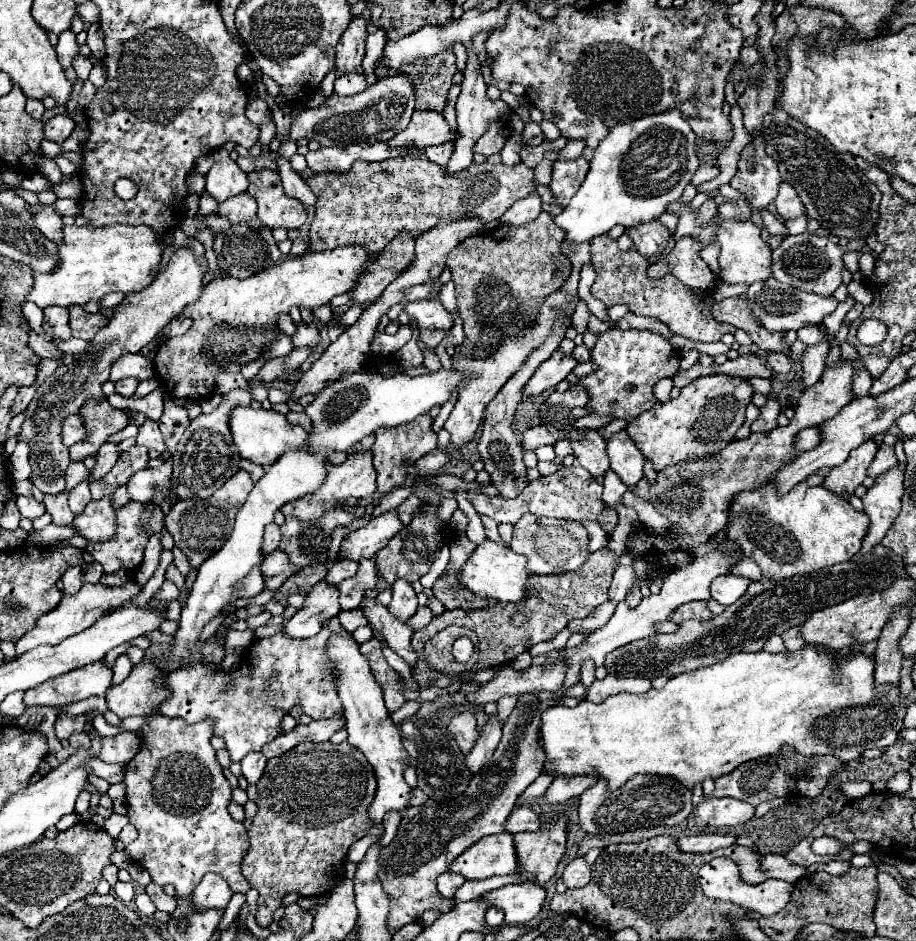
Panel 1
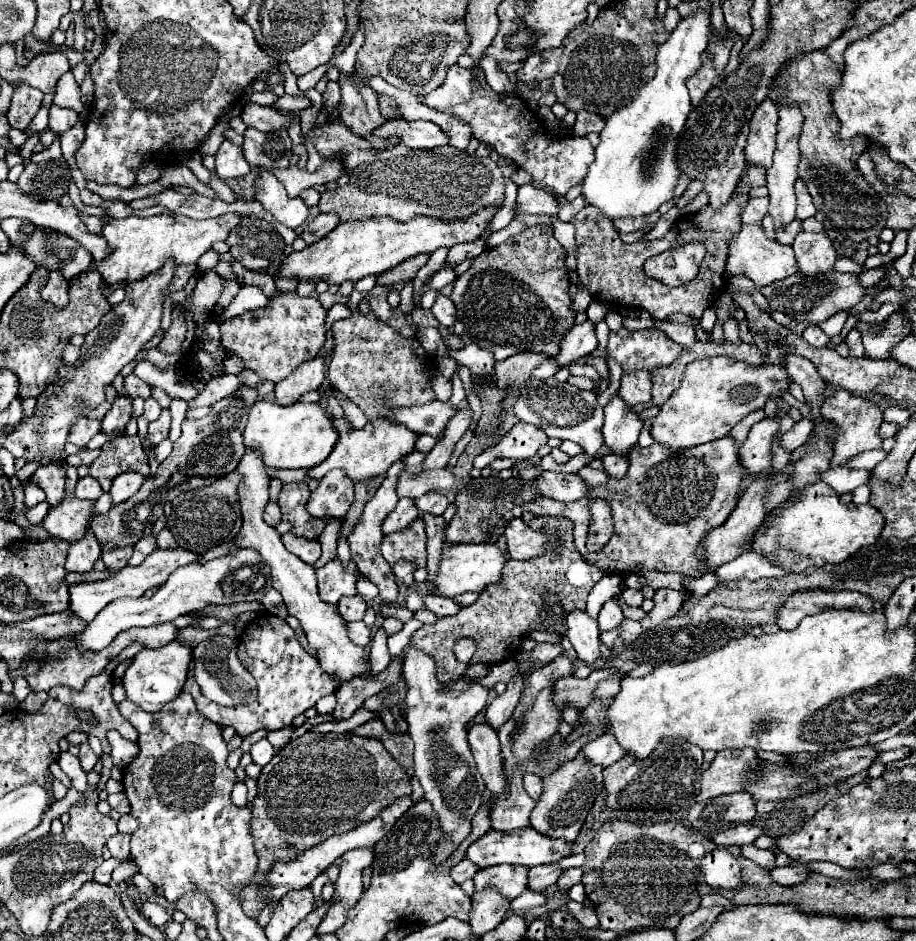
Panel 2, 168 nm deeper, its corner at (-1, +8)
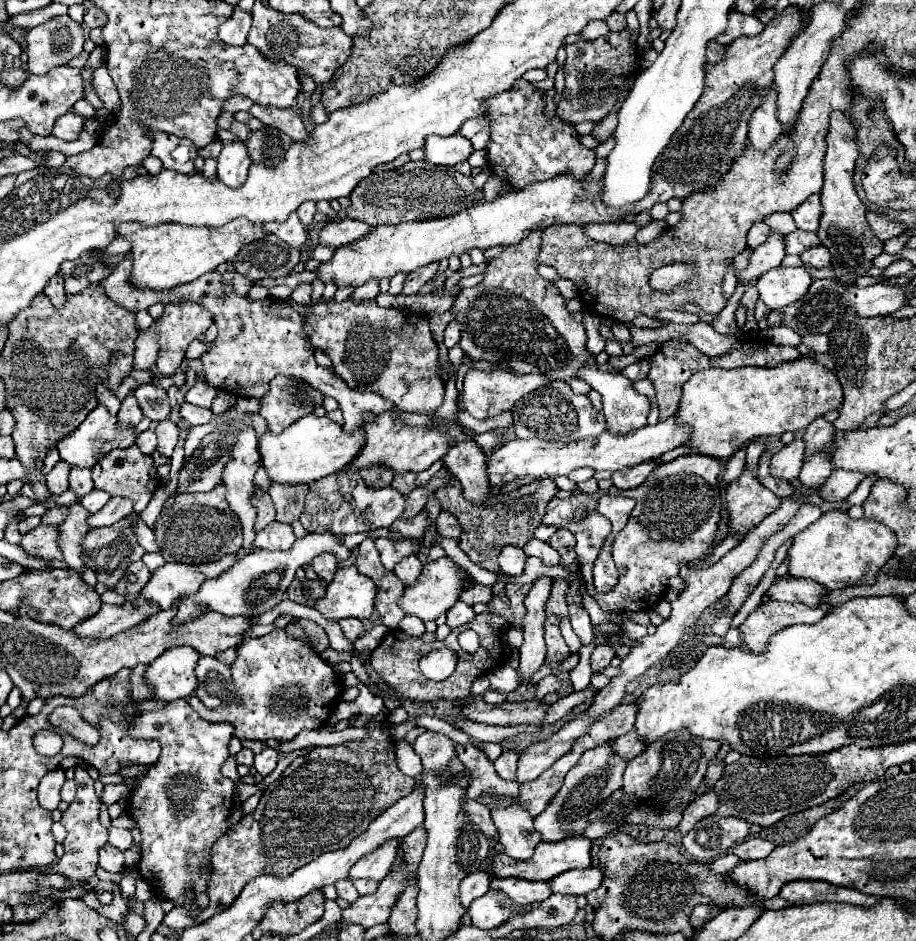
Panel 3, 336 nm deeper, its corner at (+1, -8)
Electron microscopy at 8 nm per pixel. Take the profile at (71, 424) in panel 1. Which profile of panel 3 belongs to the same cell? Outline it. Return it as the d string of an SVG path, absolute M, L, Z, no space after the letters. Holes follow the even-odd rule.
M97 406L75 432L71 432L65 440L61 440L61 444L57 444L57 450L61 454L61 460L69 462L71 466L93 468L103 454L115 448L129 448L135 444L135 440L135 426L121 426L115 414L111 414L105 406Z

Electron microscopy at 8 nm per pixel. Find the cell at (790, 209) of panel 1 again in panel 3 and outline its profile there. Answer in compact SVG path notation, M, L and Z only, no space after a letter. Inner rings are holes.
M813 194L791 216L793 216L797 228L801 228L801 230L817 230L821 214L823 214L823 210L821 210L819 194Z

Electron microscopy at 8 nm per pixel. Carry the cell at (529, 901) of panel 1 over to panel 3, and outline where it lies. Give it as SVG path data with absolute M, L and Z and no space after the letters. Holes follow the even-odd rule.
M585 868L585 870L575 870L575 872L563 872L563 876L555 876L555 880L551 880L549 884L551 888L555 888L555 892L581 896L599 888L603 878L605 878L603 870Z

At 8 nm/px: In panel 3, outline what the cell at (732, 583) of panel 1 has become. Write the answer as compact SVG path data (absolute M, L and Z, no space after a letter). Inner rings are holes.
M777 578L767 592L767 596L771 596L773 600L801 602L809 608L821 606L823 596L827 594L829 590L823 584L817 584L813 580L803 580L803 578Z

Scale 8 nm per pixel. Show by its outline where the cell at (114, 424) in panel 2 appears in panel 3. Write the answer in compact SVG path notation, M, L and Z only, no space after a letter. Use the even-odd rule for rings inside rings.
M133 392L123 400L121 410L119 410L117 416L119 416L119 422L121 422L121 424L139 424L139 422L141 422L143 412L141 412L141 408L139 408L137 398L133 396Z

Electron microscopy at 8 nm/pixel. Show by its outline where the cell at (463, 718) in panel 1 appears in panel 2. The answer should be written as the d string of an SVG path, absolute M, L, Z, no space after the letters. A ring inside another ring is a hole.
M471 724L467 740L487 790L501 792L505 780L501 780L501 750L497 734L487 724Z

